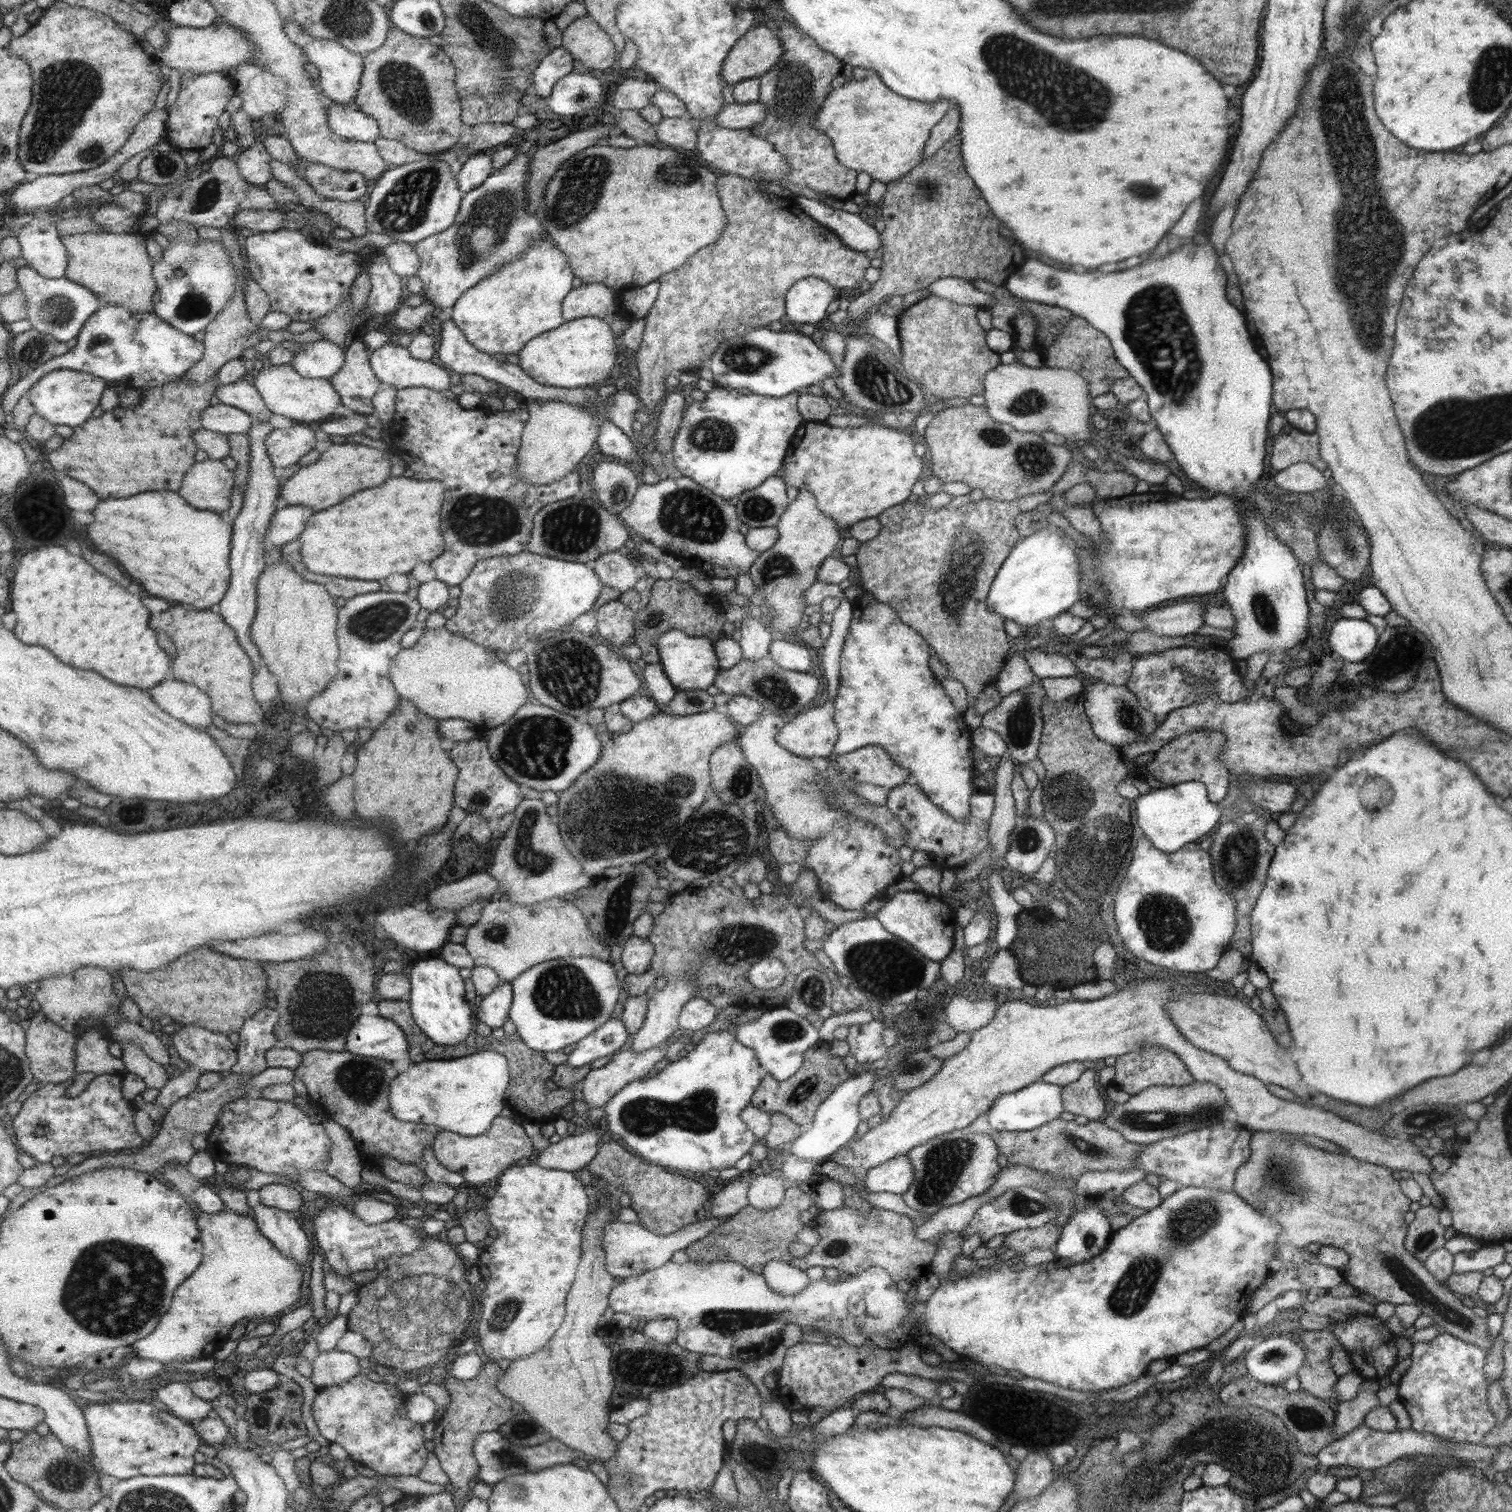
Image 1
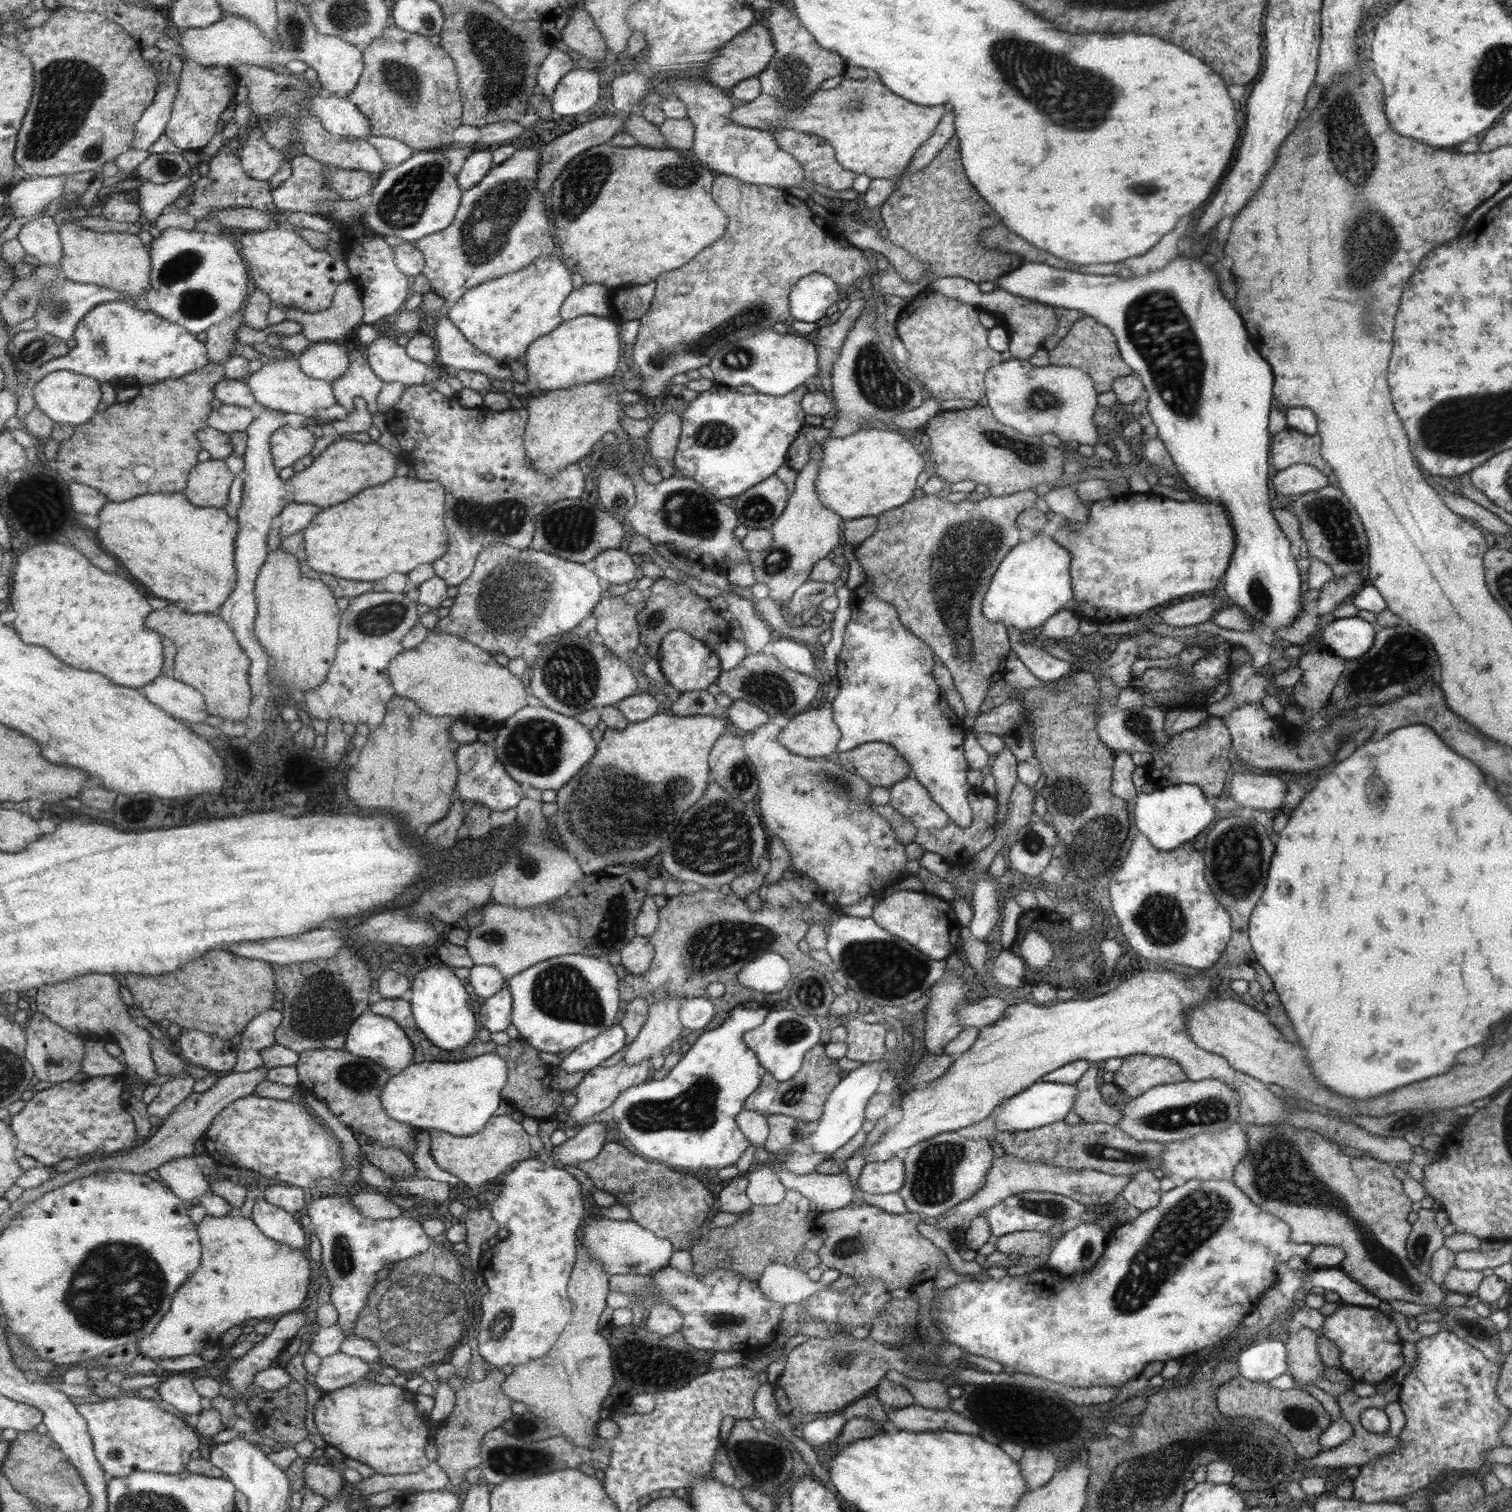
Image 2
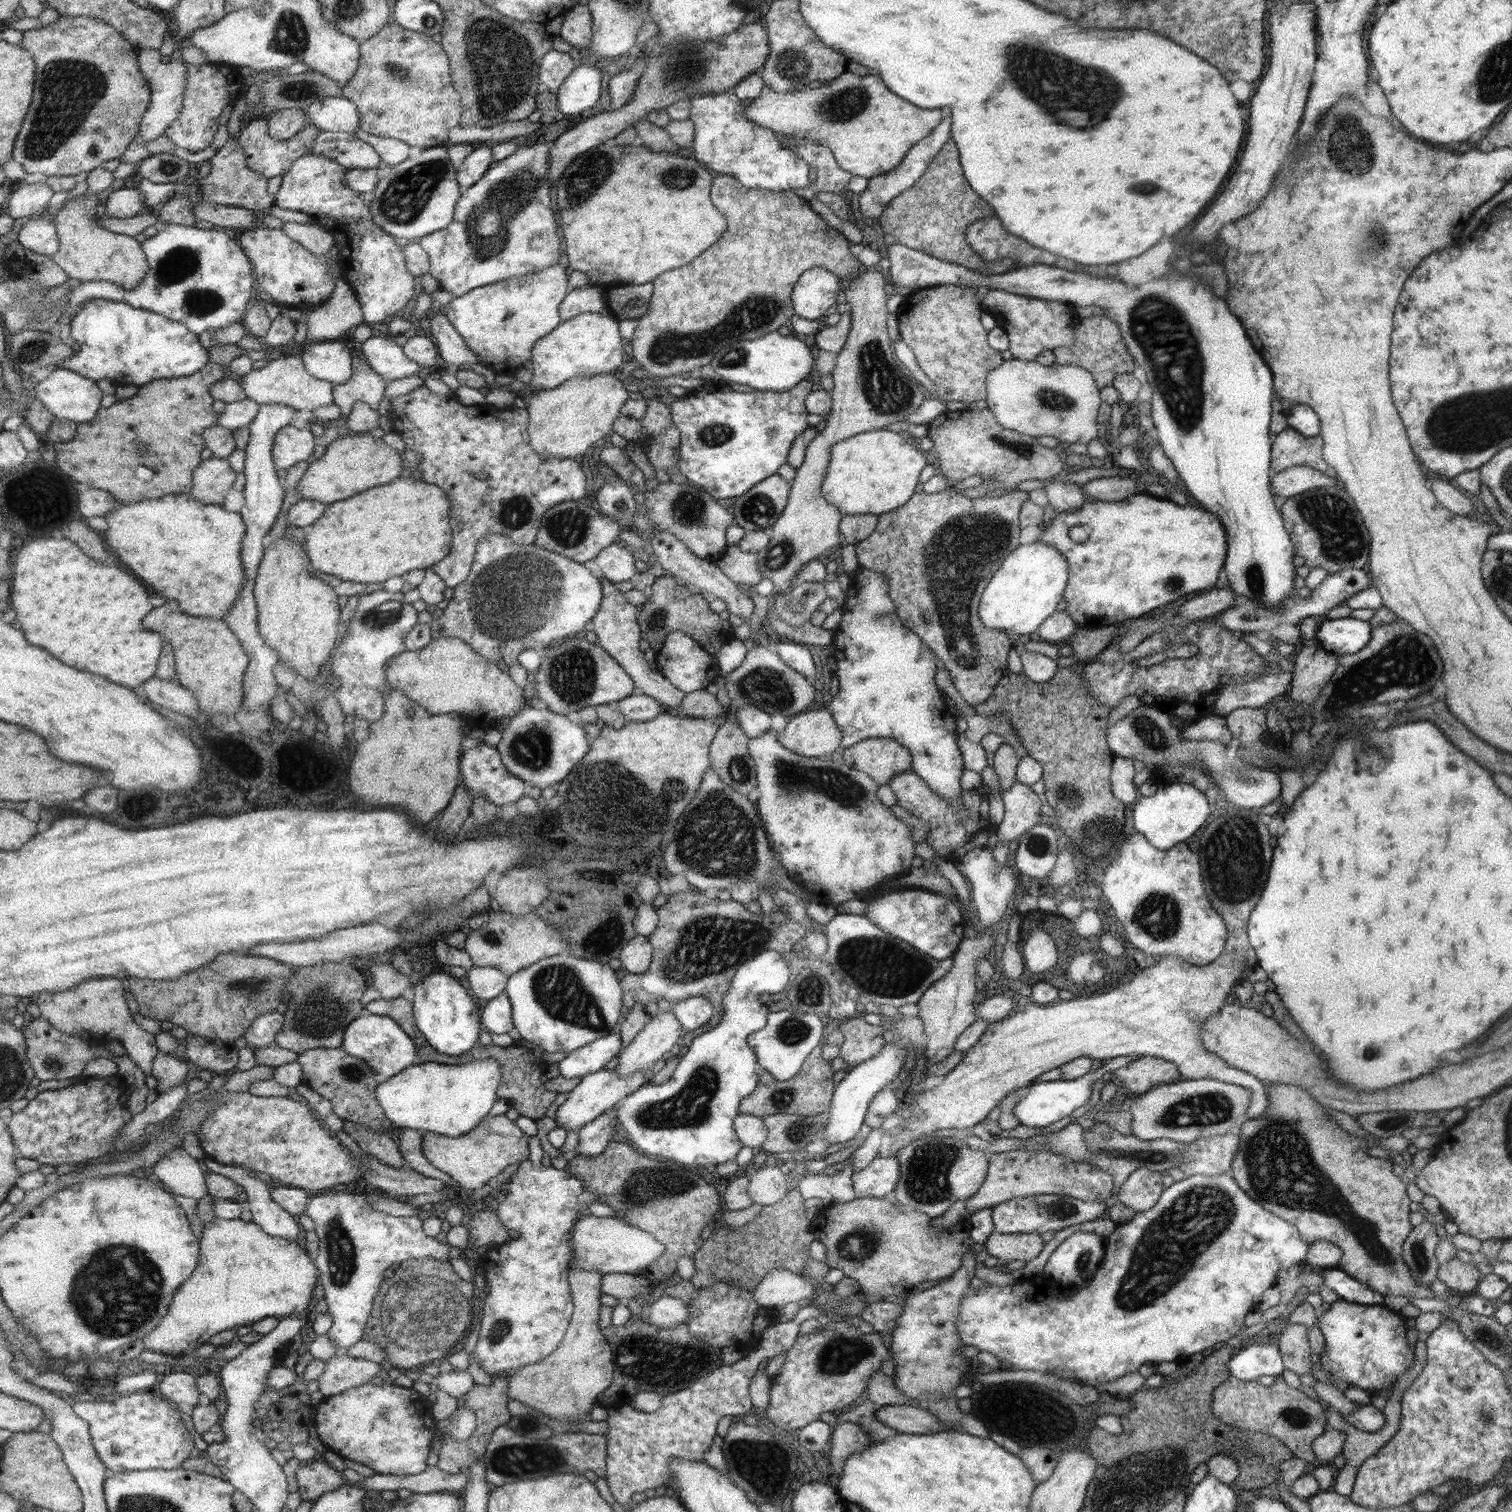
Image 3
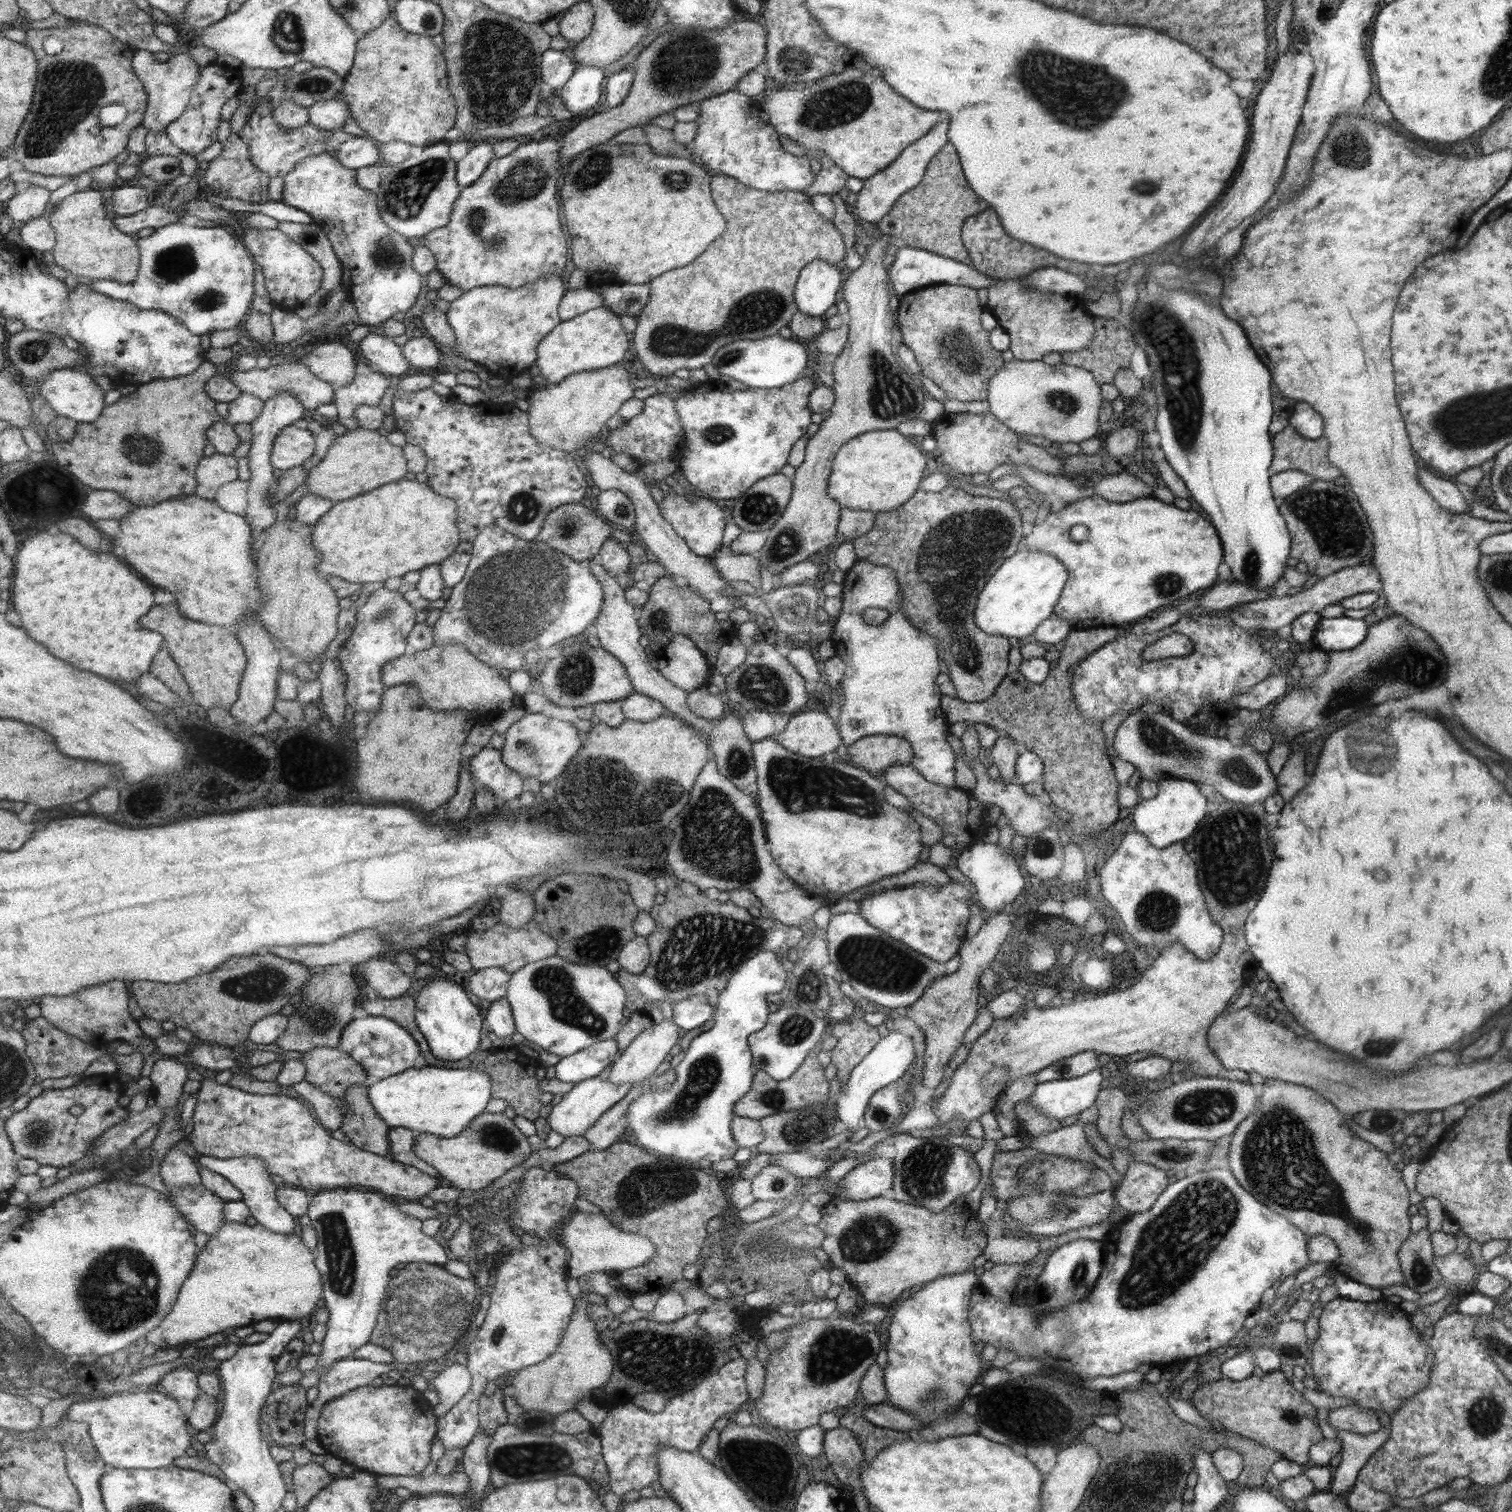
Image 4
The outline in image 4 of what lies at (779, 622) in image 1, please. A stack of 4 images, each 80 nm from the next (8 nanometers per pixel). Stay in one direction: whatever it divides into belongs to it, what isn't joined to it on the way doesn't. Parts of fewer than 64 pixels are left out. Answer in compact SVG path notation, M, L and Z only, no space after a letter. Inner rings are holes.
M880 233L869 246L866 246L867 252L865 252L859 268L846 275L842 300L847 305L845 324L848 326L848 339L833 363L834 403L831 405L829 417L822 421L816 433L809 437L804 450L804 459L794 471L790 502L787 503L782 516L767 530L765 544L756 554L759 564L772 576L784 572L788 566L796 562L807 559L811 552L817 552L823 546L827 547L827 544L833 542L833 536L839 534L839 532L835 532L838 530L839 504L836 499L829 498L828 476L832 472L832 460L841 446L859 434L883 429L891 430L895 429L895 426L901 422L919 419L921 409L924 406L923 400L928 397L927 394L923 394L919 390L917 380L912 376L907 376L901 370L897 358L893 356L893 352L889 348L891 346L889 344L891 342L891 314L889 314L891 294L887 290L887 270L883 268L883 256L885 256L887 244L890 244L889 240L889 235Z

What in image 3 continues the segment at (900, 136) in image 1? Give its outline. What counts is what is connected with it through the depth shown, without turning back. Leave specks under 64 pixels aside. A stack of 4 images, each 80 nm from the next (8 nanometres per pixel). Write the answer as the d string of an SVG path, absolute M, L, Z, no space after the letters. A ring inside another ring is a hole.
M846 70L837 78L824 81L818 88L782 93L764 86L760 95L749 101L744 115L750 121L769 127L769 130L777 134L815 141L821 146L829 147L841 170L870 179L892 171L911 146L927 137L940 124L944 111L936 107L923 110L913 106L900 95L893 94L879 77L858 77Z

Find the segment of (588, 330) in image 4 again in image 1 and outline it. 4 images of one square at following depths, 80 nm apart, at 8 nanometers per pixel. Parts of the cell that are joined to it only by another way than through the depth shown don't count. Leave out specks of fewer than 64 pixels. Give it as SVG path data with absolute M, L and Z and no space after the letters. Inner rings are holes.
M597 317L565 321L555 330L534 338L518 355L519 366L537 383L557 388L583 388L603 382L616 368L620 338L614 328Z

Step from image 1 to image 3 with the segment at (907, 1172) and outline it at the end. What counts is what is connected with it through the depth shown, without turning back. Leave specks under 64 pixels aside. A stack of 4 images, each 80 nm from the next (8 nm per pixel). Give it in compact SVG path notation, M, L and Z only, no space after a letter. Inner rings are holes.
M877 1156L865 1168L852 1172L851 1186L857 1198L883 1199L885 1194L895 1190L899 1171L895 1156Z

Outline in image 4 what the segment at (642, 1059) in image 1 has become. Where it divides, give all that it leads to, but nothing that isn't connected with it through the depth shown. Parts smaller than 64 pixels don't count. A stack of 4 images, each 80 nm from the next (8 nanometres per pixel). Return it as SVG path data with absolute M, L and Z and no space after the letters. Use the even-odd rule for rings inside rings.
M596 1076L588 1078L576 1085L576 1088L563 1096L562 1100L557 1103L545 1118L550 1125L550 1128L562 1134L566 1139L570 1136L584 1136L585 1133L596 1126L600 1118L611 1110L620 1100L623 1100L629 1090L633 1087L632 1084L613 1084L607 1078Z

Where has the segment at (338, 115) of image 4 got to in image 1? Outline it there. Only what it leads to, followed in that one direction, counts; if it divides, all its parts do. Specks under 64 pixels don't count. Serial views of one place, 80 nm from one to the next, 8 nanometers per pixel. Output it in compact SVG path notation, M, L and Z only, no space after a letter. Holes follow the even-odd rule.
M331 103L328 125L335 134L353 141L376 142L381 137L380 126L372 116L361 112L354 103Z

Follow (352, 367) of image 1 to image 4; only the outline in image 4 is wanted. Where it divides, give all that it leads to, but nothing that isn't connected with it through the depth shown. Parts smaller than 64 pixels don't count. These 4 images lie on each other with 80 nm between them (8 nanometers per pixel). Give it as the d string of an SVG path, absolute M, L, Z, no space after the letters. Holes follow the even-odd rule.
M357 364L356 378L353 384L336 389L333 402L338 408L338 422L348 431L360 427L356 417L360 406L379 406L385 392L393 386L394 379L376 372L372 365Z

